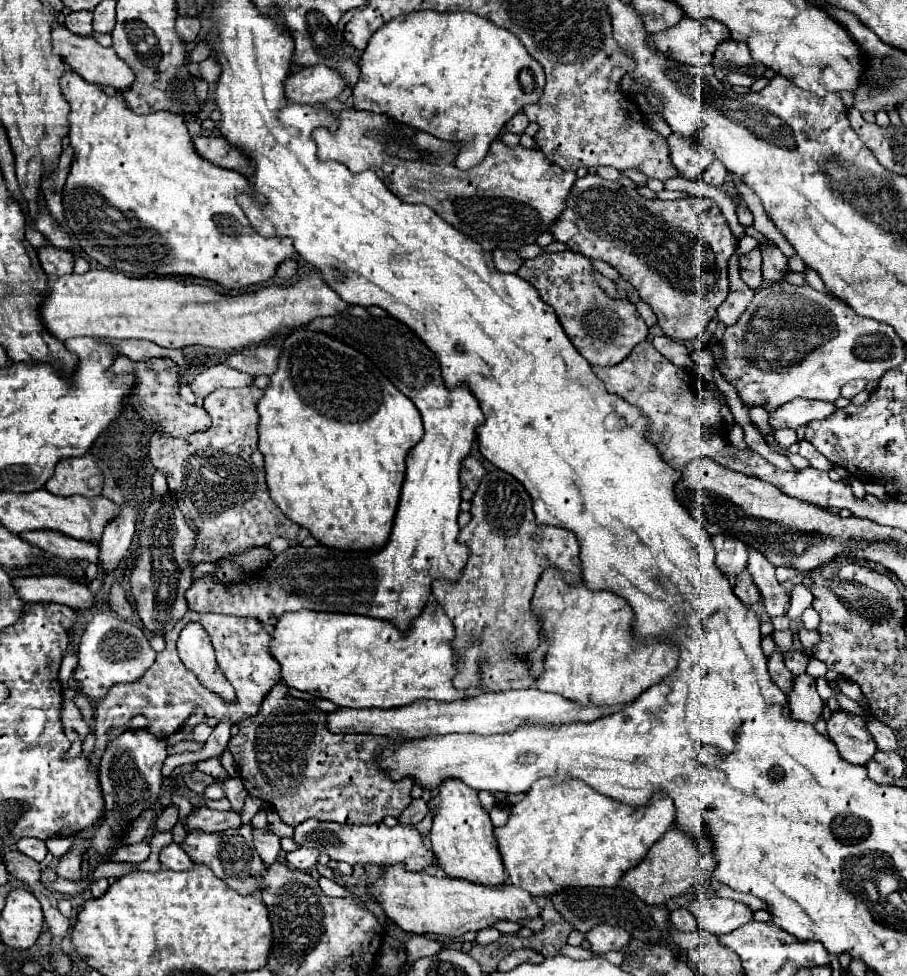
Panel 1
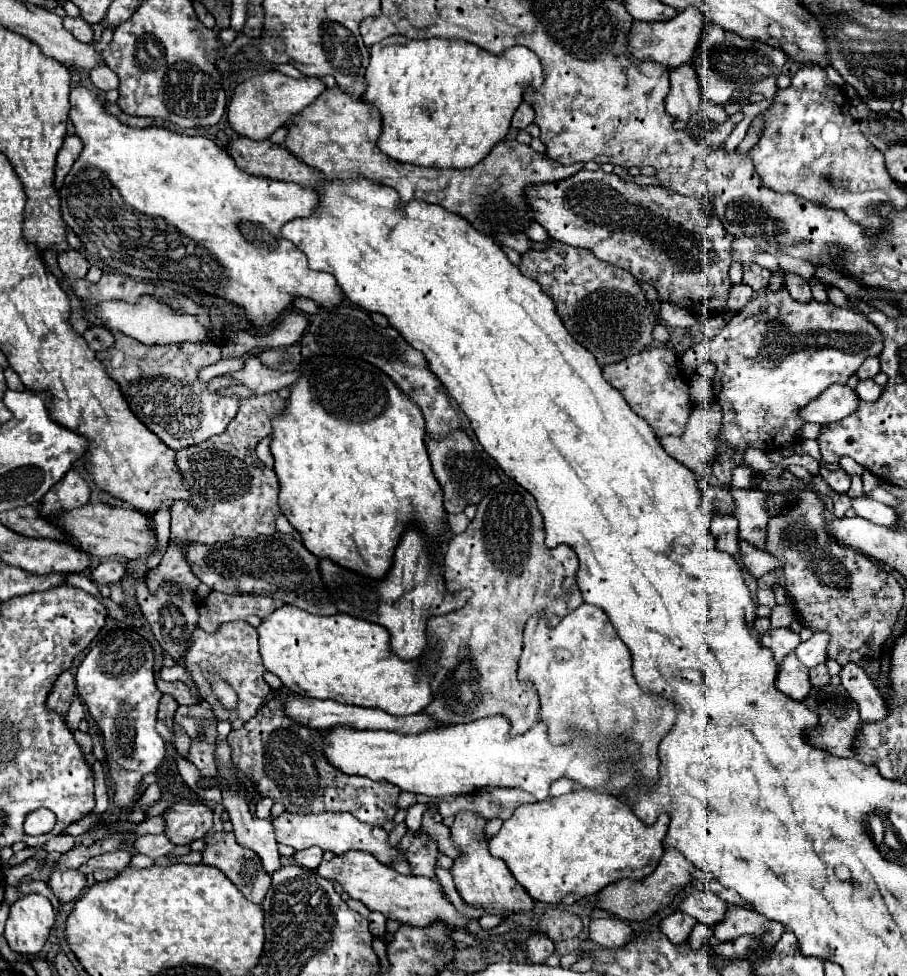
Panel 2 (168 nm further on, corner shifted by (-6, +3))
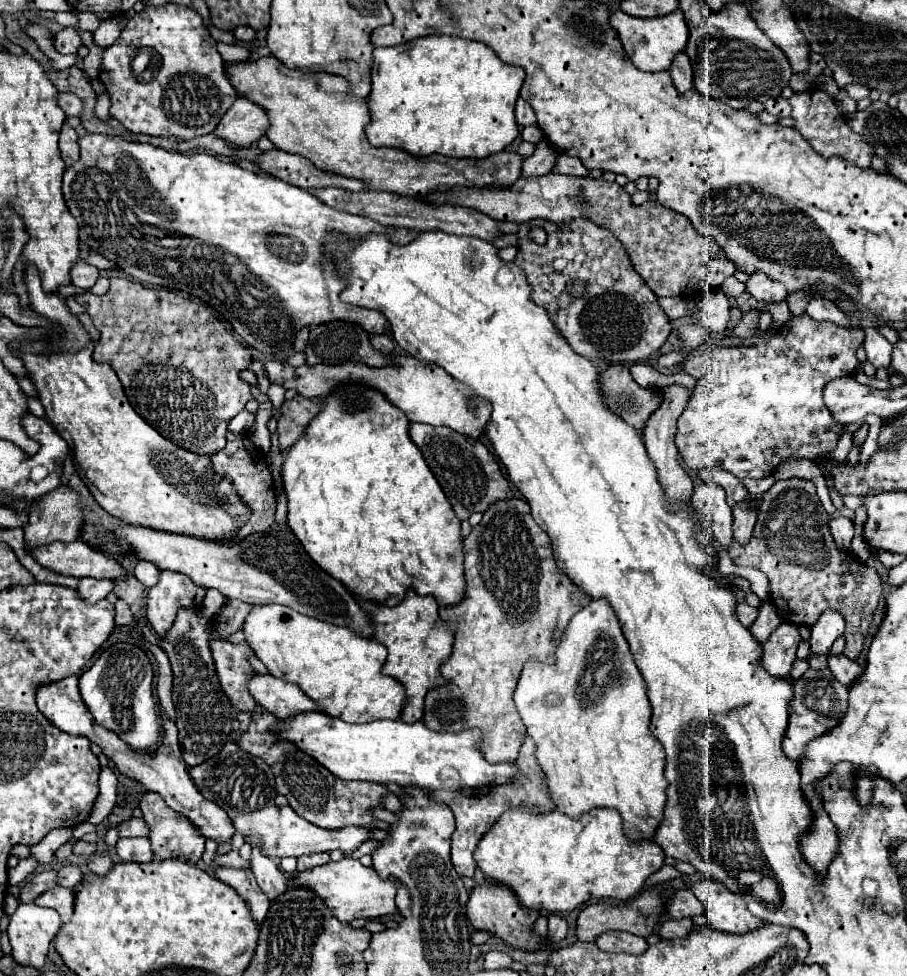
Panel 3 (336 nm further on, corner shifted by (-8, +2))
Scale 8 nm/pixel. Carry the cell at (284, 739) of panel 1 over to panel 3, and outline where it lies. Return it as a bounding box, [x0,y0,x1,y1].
[239,711,387,829]

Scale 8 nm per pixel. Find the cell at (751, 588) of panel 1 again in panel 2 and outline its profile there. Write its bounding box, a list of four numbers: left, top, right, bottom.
[739,542,782,578]

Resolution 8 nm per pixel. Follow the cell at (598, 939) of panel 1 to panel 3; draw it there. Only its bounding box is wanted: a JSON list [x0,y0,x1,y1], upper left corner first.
[595,931,649,955]

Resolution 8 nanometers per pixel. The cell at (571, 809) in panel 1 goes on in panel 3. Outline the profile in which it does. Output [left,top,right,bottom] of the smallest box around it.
[475,809,665,913]

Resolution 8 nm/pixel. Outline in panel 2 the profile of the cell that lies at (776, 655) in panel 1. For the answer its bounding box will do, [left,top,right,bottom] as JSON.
[761,628,801,666]

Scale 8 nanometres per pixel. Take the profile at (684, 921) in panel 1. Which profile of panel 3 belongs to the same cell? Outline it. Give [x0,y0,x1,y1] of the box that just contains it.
[659,917,693,939]

